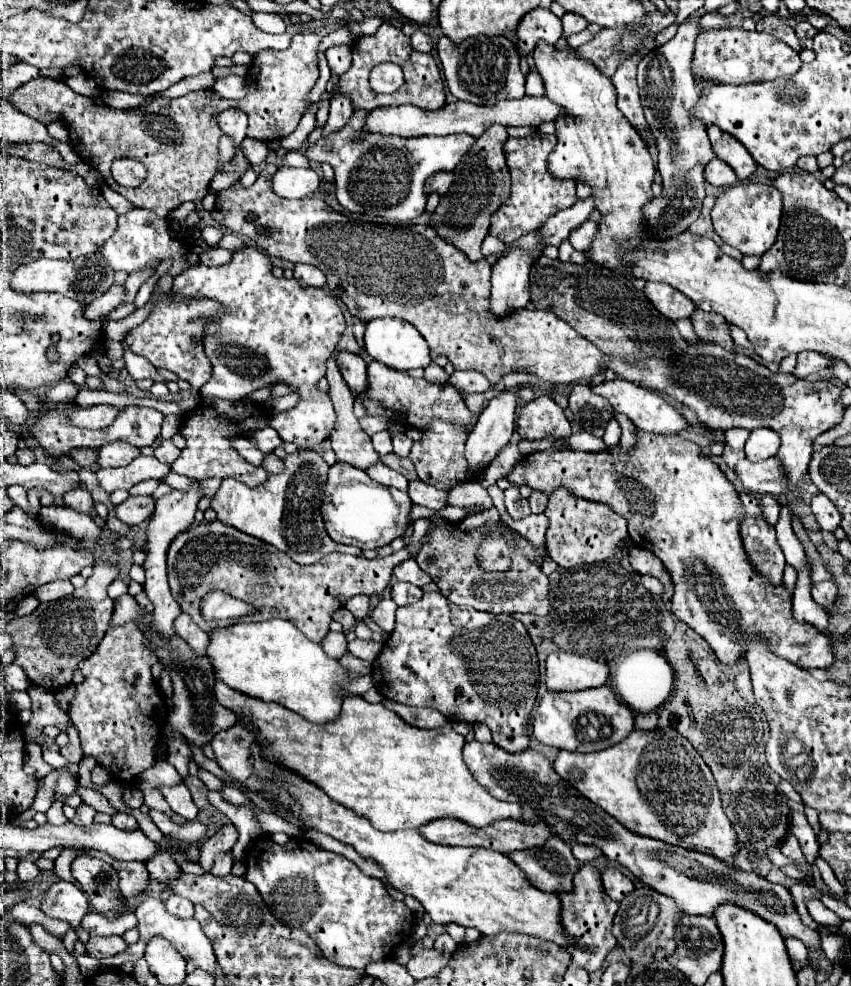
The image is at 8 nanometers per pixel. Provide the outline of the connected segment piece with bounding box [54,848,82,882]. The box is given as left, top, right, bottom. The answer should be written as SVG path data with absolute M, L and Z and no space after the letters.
M68 848L68 850L64 850L64 852L58 856L58 864L56 864L56 868L54 868L54 872L58 874L58 878L68 880L68 882L74 882L74 876L70 874L70 860L74 860L74 856L78 856L78 854L82 854L82 850L72 850L72 848Z

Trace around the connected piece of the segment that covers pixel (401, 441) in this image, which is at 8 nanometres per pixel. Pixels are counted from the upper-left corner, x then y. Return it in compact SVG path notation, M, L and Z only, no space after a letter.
M396 434L396 436L392 438L392 444L394 444L394 452L396 452L400 458L408 458L410 448L412 448L412 440L410 440L406 434Z

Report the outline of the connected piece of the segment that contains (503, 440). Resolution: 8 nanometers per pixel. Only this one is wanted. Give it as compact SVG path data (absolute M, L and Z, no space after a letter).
M504 390L500 396L492 398L484 412L478 416L480 420L474 424L474 428L468 434L466 440L466 450L464 456L468 460L468 468L474 478L478 478L494 460L494 456L504 448L514 432L514 422L516 422L516 404L518 404L518 392L516 390Z

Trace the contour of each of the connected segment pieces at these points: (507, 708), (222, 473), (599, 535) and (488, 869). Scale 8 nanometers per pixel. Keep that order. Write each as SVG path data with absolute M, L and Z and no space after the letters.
M426 592L416 604L398 608L396 628L384 642L372 674L376 690L388 700L406 706L434 708L450 722L486 724L494 736L494 744L506 752L522 752L528 748L530 736L526 734L526 726L536 702L540 670L536 648L524 624L510 614L462 608L446 600L440 592Z
M200 398L200 406L196 410L190 410L182 416L178 432L186 440L186 448L182 450L180 458L172 464L172 470L176 474L184 474L192 480L204 480L204 478L234 478L250 488L256 488L268 480L268 472L262 466L254 466L246 462L230 444L234 436L248 436L254 430L266 428L270 424L268 412L262 408L262 404L252 402L248 398L244 400L222 400L222 398Z
M558 488L558 492L550 496L546 516L550 520L550 528L546 532L546 550L548 556L562 568L572 568L584 562L602 562L624 548L628 540L626 520L622 516L606 508L606 504L572 498L570 492L564 492L564 488Z
M242 724L218 732L212 740L212 748L220 768L224 768L244 788L262 794L276 806L292 810L306 828L314 828L350 844L360 856L374 858L384 868L394 888L422 902L434 924L460 924L464 928L476 928L484 936L494 936L498 932L528 934L554 942L560 948L572 948L576 944L560 926L560 898L532 886L526 874L508 856L486 848L430 844L418 836L418 830L394 834L378 832L366 818L354 816L354 812L336 804L318 786L288 768L278 764L276 776L276 764L260 756L260 744L256 742L254 732L248 732Z

